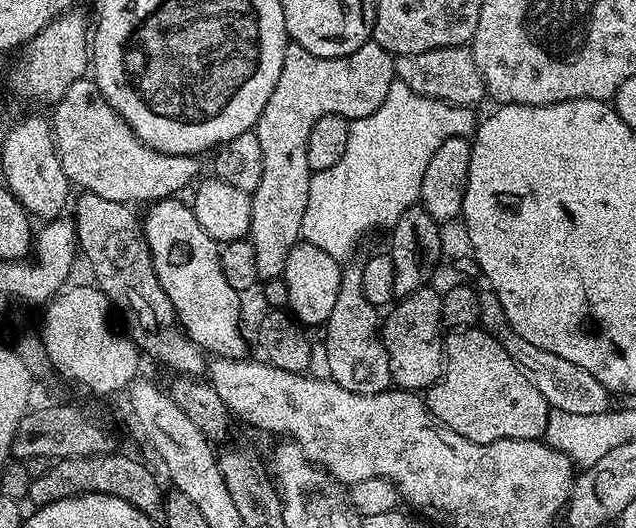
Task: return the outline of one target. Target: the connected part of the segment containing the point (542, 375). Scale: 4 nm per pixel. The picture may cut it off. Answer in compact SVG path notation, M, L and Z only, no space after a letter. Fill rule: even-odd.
M489 287L483 289L478 292L478 326L485 330L487 334L493 335L501 343L501 347L508 351L519 369L537 387L537 391L541 392L548 408L572 412L573 415L603 414L610 410L609 399L611 399L611 395L603 384L598 383L589 371L585 371L577 363L569 363L569 359L564 359L561 355L544 351L541 347L526 342L521 335L517 334L517 331L513 331L496 293Z

